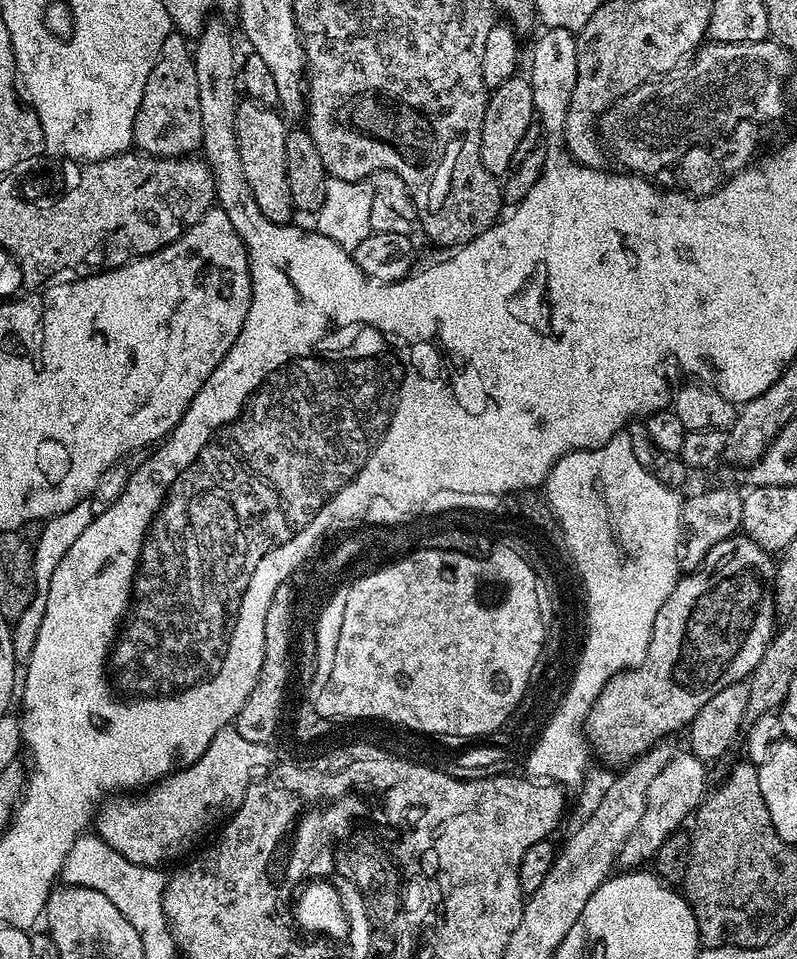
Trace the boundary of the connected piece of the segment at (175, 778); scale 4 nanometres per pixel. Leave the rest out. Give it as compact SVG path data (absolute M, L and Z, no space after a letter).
M229 726L218 730L218 734L214 734L214 738L210 742L210 746L206 746L206 750L202 754L202 758L198 758L198 762L194 762L189 768L181 768L178 772L173 772L170 776L165 776L162 780L157 780L155 784L151 785L147 790L141 791L133 800L120 800L124 798L108 798L103 801L104 804L100 808L100 813L97 814L96 820L94 816L94 828L98 835L111 846L114 850L118 850L118 854L122 854L122 858L126 858L135 864L141 864L147 868L160 868L164 866L167 860L172 860L175 856L180 856L183 852L188 852L212 827L223 825L235 812L242 806L242 802L246 798L246 790L257 779L258 774L271 768L273 755L270 752L270 746L264 745L262 742L248 742L238 734L238 730L234 726Z

